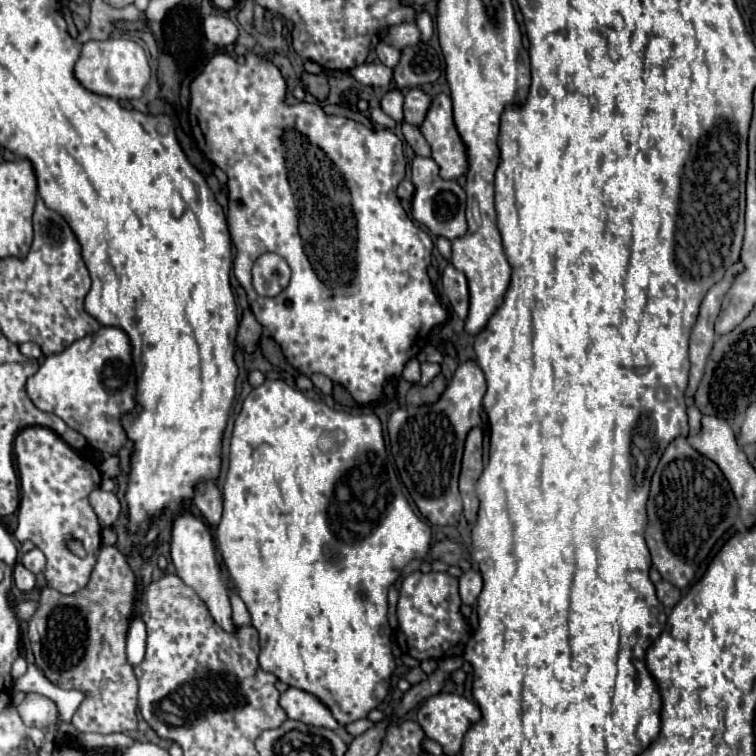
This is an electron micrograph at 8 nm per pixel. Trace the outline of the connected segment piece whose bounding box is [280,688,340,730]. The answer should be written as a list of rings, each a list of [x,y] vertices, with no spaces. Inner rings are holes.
[[[288,688],[282,698],[280,706],[288,714],[288,718],[310,724],[310,726],[324,726],[330,730],[340,728],[340,724],[334,720],[330,708],[326,708],[314,694],[308,694],[298,688]]]

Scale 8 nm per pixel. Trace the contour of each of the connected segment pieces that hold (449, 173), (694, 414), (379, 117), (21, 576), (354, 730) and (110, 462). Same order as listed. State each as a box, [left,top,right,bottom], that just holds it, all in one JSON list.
[[420,94,468,180],[688,404,702,434],[370,107,396,129],[14,562,36,592],[345,718,375,736],[99,456,120,479]]

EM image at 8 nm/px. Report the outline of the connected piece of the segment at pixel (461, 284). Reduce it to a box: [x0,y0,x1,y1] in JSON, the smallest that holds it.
[442,264,468,320]

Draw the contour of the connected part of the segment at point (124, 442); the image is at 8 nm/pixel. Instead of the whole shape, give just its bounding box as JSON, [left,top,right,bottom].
[26,326,136,454]

